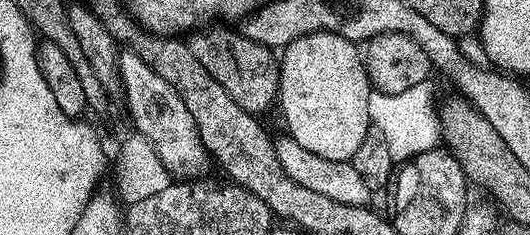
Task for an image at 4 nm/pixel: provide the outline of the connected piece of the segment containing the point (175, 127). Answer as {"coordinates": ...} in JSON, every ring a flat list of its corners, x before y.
{"coordinates":[[128,51,119,57,121,63,120,84,125,85,125,101,129,107,129,115,133,119,132,127,150,141,154,153,163,163,163,167,174,178,197,179,201,173,201,157,203,150,201,141,197,137,197,124,191,119,191,111,187,111,187,103,183,103,181,96,167,83,167,79,159,79,139,55]]}

